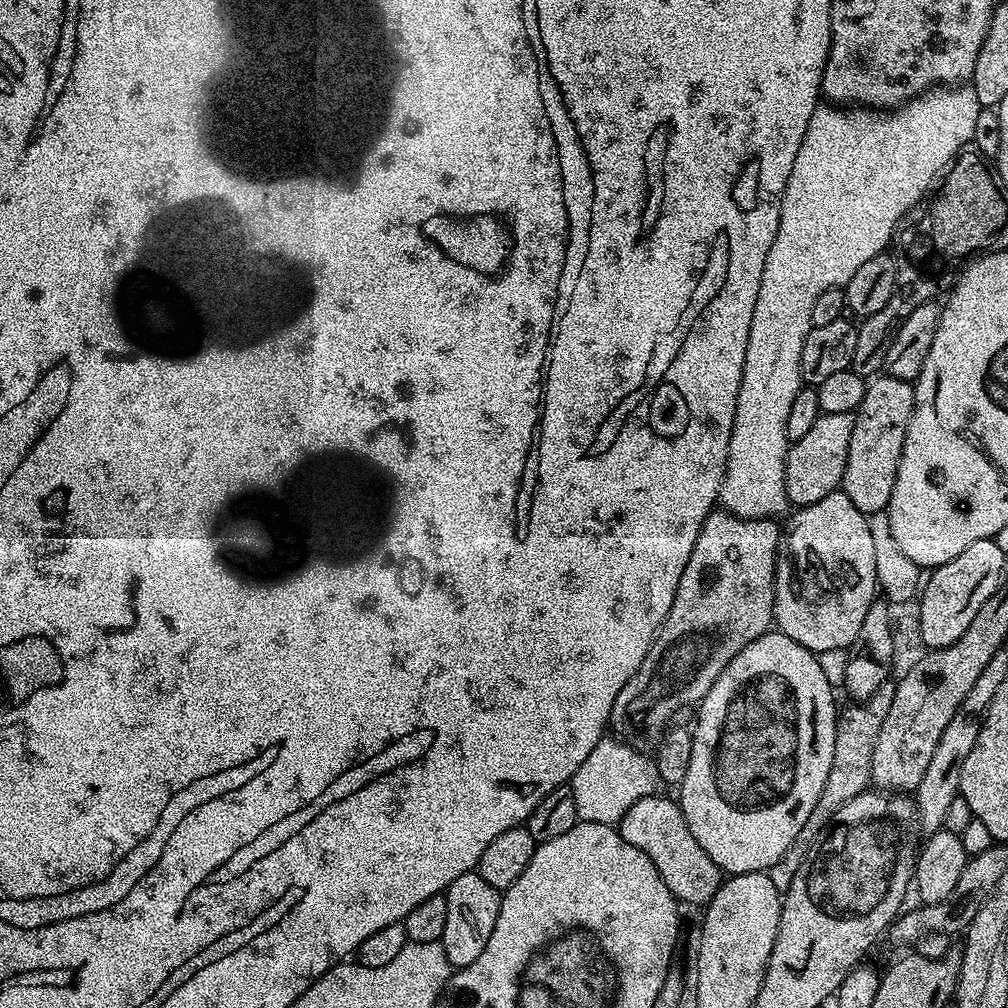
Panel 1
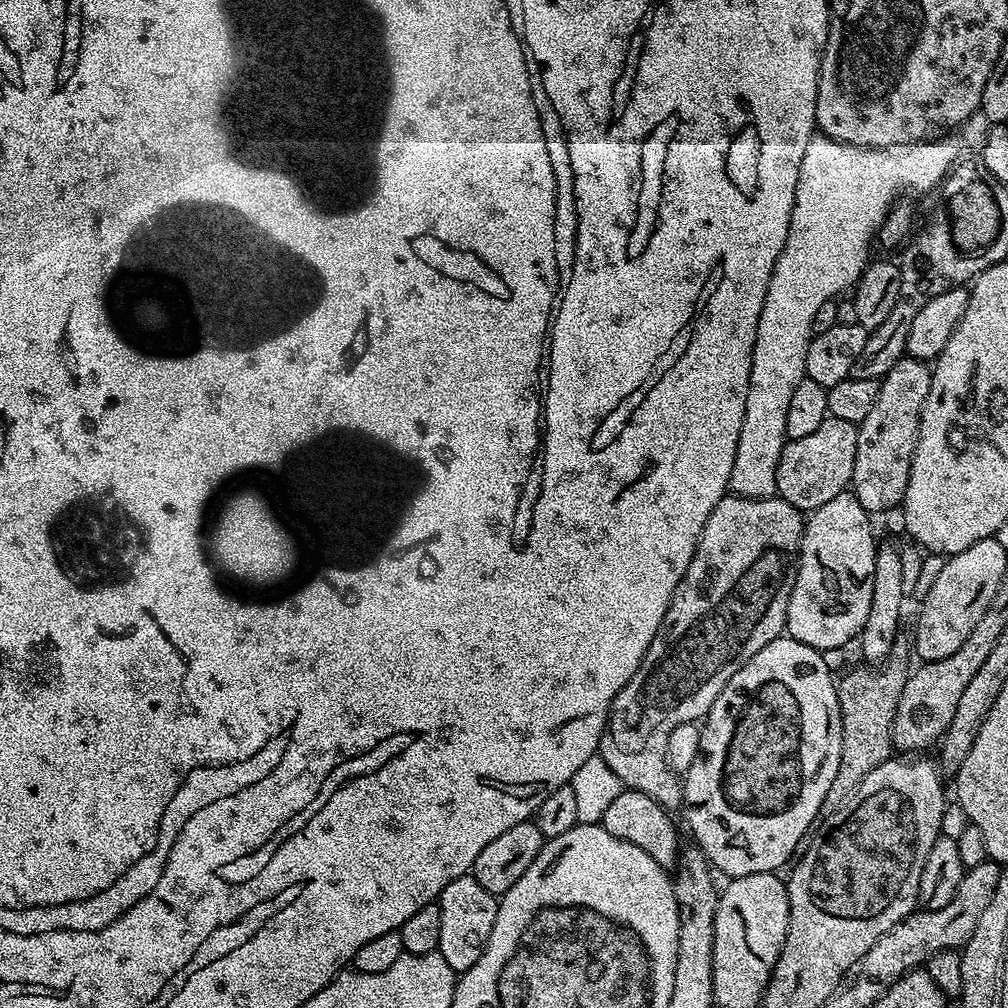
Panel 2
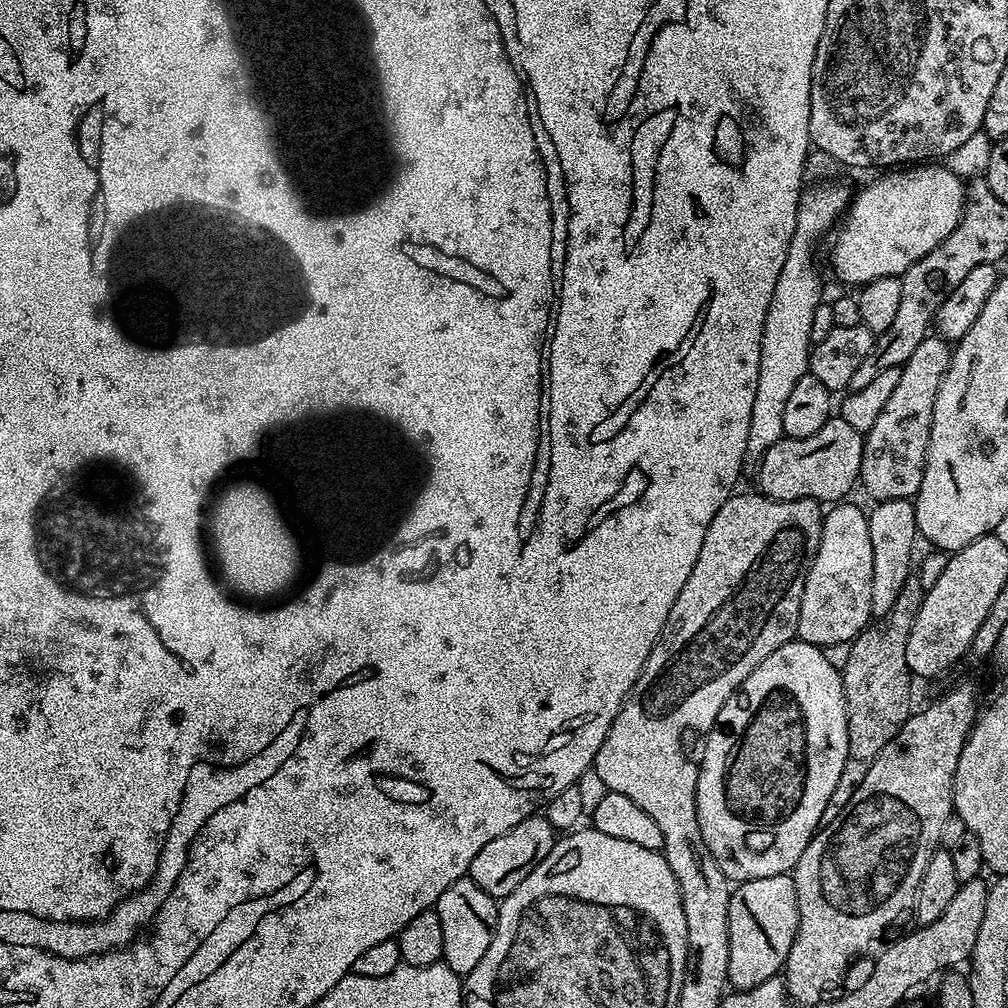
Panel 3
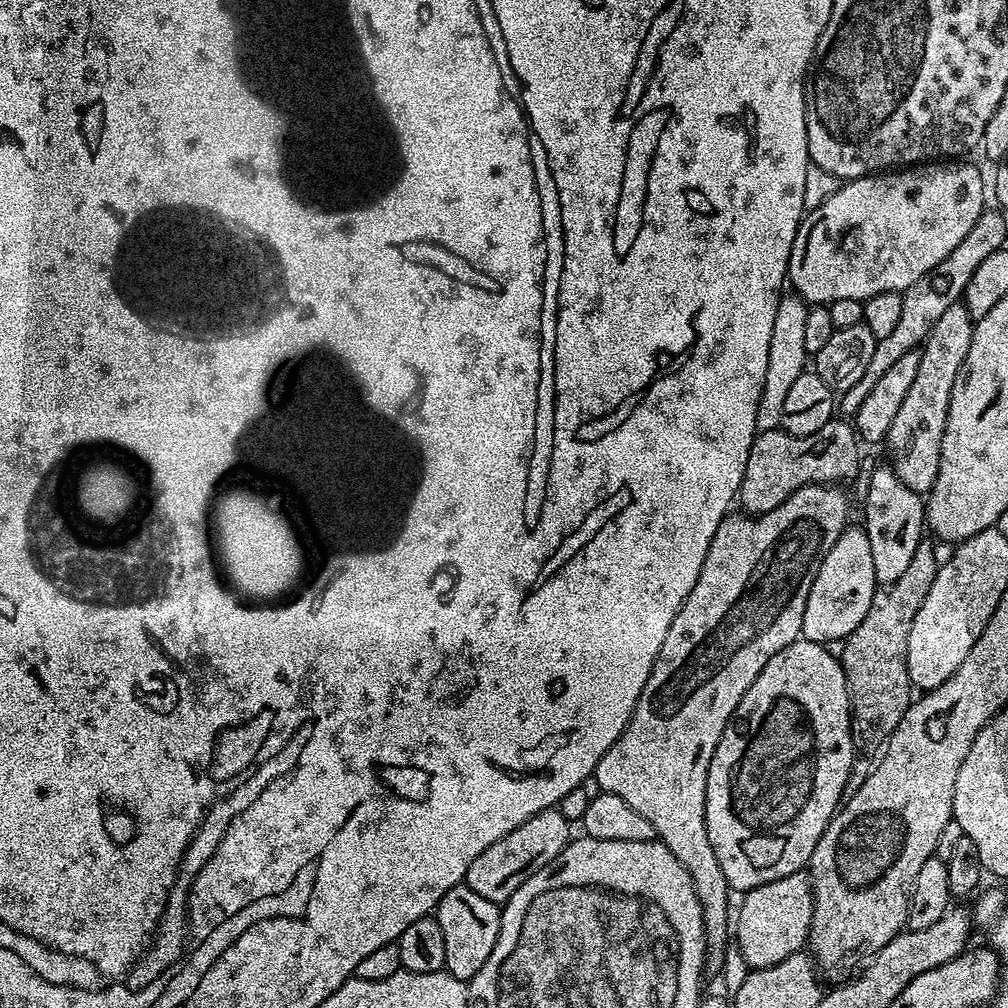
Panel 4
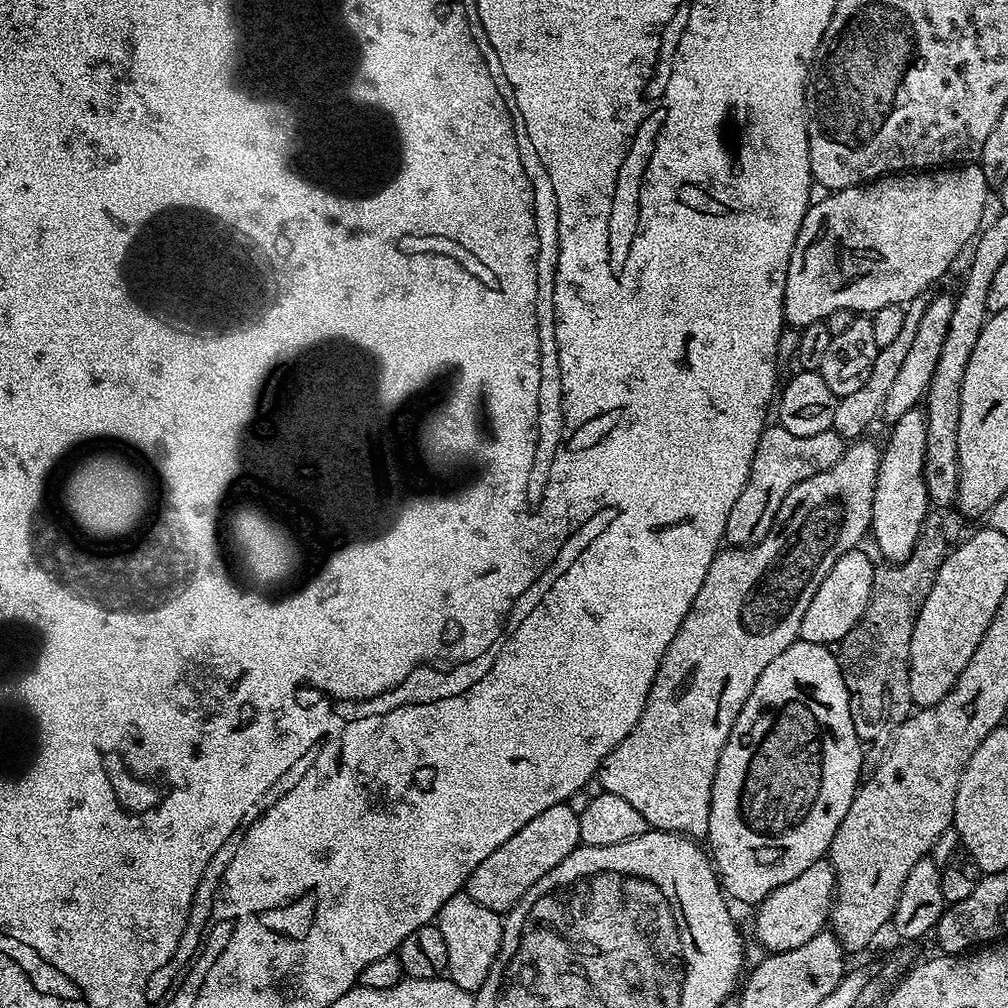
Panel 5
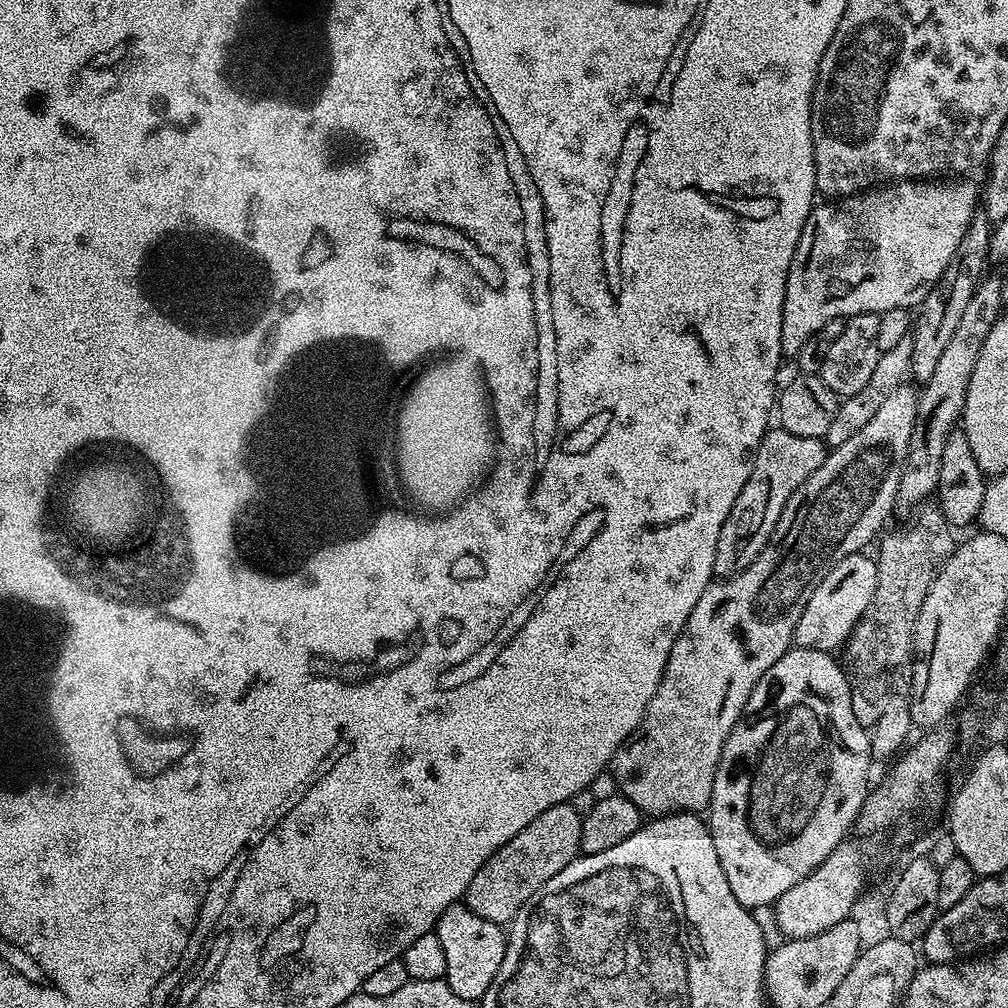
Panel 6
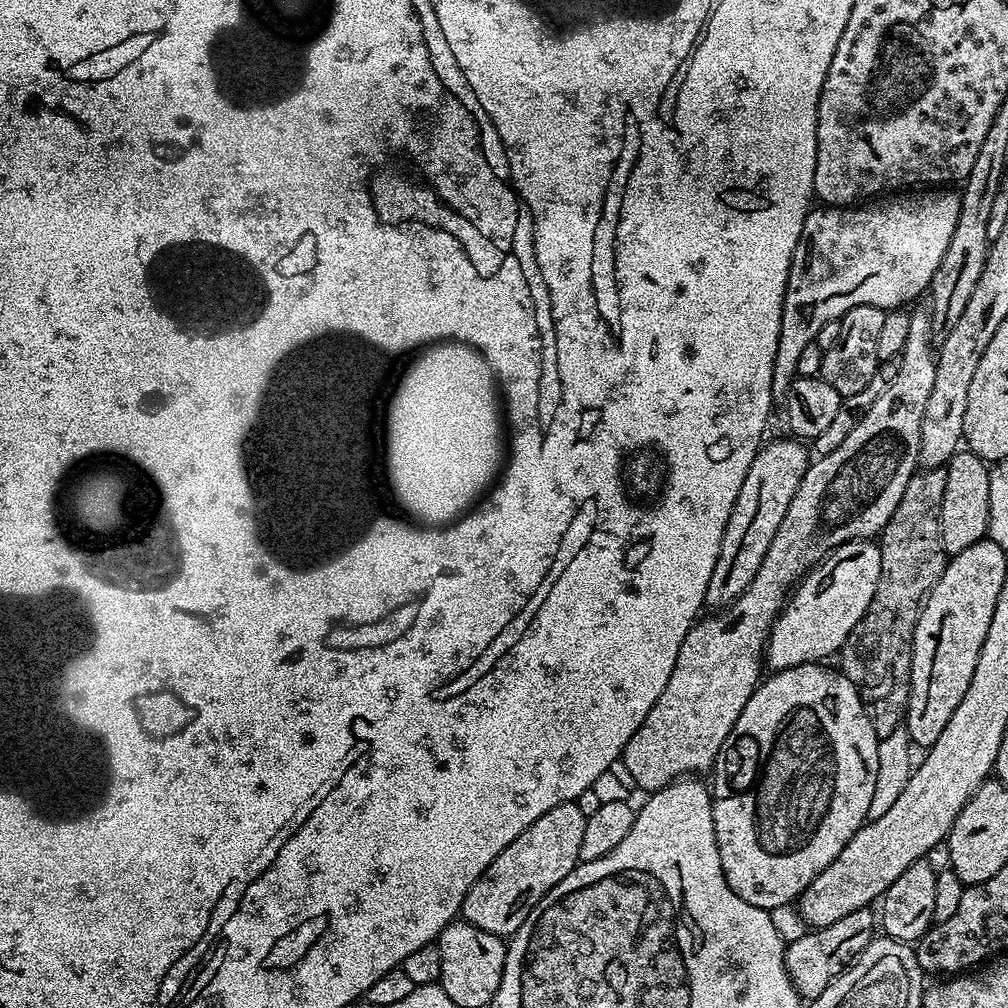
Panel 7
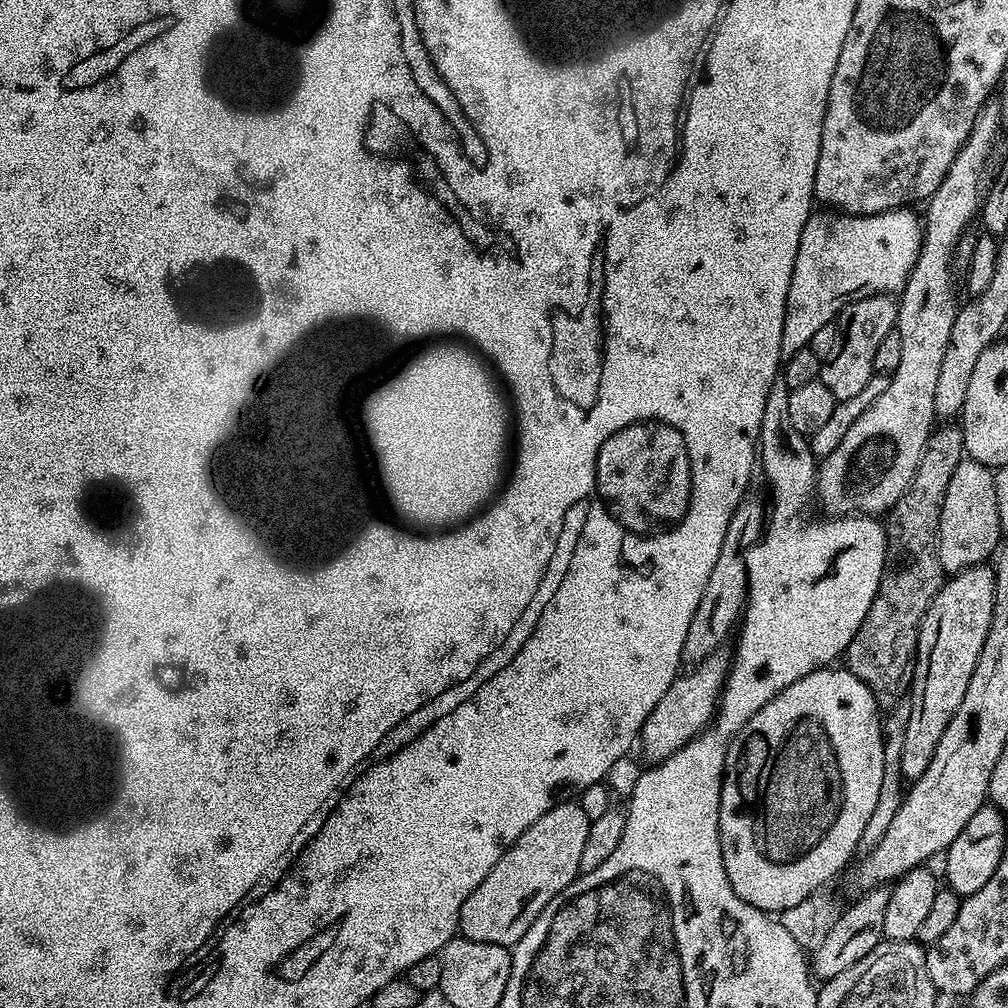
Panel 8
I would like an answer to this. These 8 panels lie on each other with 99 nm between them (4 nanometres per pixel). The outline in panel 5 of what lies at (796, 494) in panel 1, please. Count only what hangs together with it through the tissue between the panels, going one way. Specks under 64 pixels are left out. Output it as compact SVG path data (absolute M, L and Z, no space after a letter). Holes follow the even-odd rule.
M779 426L765 427L756 447L750 478L746 486L742 486L742 494L738 494L738 502L734 502L726 518L724 540L732 546L751 546L760 541L770 530L786 494L790 494L798 482L806 482L806 478L814 478L814 474L830 470L830 466L842 458L845 447L843 438L831 430L799 436Z

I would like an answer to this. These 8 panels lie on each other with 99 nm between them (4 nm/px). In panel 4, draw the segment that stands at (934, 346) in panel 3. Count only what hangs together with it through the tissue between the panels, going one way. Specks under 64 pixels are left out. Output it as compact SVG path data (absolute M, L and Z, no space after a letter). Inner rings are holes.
M962 302L950 306L950 310L946 310L938 322L934 322L919 349L918 375L899 407L894 422L890 422L886 437L888 452L892 455L890 466L903 484L921 494L931 492L934 480L938 478L938 462L942 450L942 434L946 430L950 394L954 390L954 378L958 370L962 370L962 362L966 362L966 354L970 354L973 327L972 315Z

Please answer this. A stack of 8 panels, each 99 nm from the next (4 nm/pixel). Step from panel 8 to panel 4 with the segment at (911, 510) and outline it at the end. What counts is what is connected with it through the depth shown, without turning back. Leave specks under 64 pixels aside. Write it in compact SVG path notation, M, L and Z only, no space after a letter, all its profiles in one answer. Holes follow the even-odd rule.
M928 538L921 540L918 550L914 550L910 567L894 582L877 587L870 610L866 610L866 618L862 618L856 629L844 637L844 649L838 652L848 683L852 742L857 753L879 753L894 734L898 722L902 722L908 705L913 703L914 689L908 673L908 639L910 626L914 626L914 614L922 610L926 594L930 594L930 586L934 586L938 559L931 543L933 541Z

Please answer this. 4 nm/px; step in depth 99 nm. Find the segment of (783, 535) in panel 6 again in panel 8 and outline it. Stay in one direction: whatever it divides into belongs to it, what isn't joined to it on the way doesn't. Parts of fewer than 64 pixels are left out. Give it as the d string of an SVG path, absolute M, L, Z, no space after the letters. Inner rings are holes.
M999 103L985 104L980 116L974 122L974 130L966 138L962 150L950 162L950 170L946 170L946 178L934 190L934 194L926 201L928 209L922 212L924 226L924 240L920 243L918 262L914 262L914 270L910 270L908 281L898 293L896 305L896 327L894 331L902 338L902 362L898 362L898 370L890 374L885 392L850 426L846 438L842 438L838 450L834 454L823 457L819 461L816 474L815 499L825 508L829 517L847 516L849 514L863 514L875 517L877 514L887 513L902 498L906 486L914 478L914 470L922 458L924 448L928 444L928 437L937 423L938 417L934 410L934 389L938 383L938 374L942 367L942 354L946 354L946 342L950 342L950 326L954 326L958 299L956 288L952 285L954 273L954 257L960 241L965 239L968 223L977 219L984 194L988 163L992 160L992 151L996 148L996 135L1002 131L1000 123ZM722 655L708 656L691 670L677 675L670 690L662 694L658 706L650 710L650 718L646 718L644 728L638 737L638 748L644 751L648 762L659 762L670 758L670 754L682 750L682 746L689 744L712 723L716 705L720 702L720 693L724 691L724 679L728 677L730 667L729 657Z

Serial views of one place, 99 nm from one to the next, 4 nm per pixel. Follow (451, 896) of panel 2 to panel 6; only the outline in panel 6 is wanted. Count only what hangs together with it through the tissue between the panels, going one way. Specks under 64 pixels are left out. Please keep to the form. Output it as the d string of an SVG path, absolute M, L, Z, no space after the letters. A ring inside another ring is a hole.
M457 902L444 911L434 931L438 942L442 942L442 950L446 953L444 980L450 986L450 990L454 990L458 998L477 1002L483 1000L506 954L508 938L505 929L494 922L486 922L486 918L478 918L478 914L474 914L474 910L470 910L467 904Z

